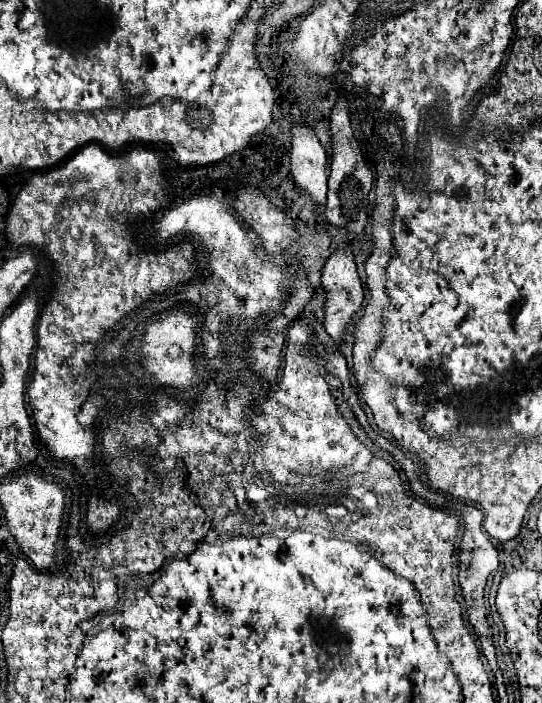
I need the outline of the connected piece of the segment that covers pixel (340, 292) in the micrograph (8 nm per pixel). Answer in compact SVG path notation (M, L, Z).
M342 246L336 252L332 252L332 256L322 266L322 288L326 292L324 328L334 340L340 340L344 336L348 322L352 320L352 316L360 310L360 306L364 302L364 288L362 288L362 282L358 278L358 272L356 272L352 250L348 246Z

